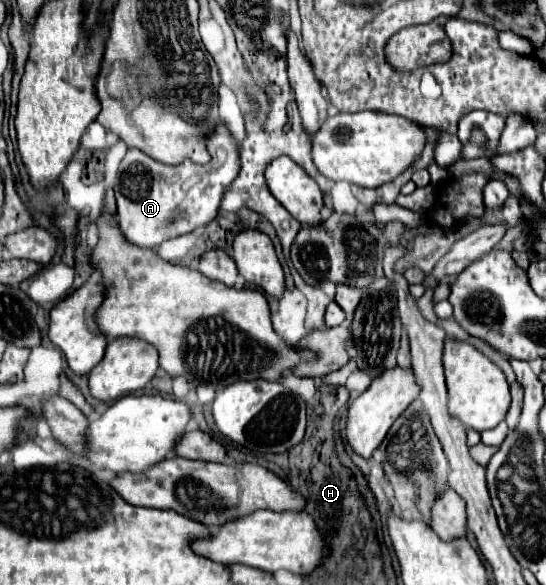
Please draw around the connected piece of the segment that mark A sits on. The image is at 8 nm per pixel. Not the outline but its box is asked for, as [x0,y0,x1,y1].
[115,123,237,247]

